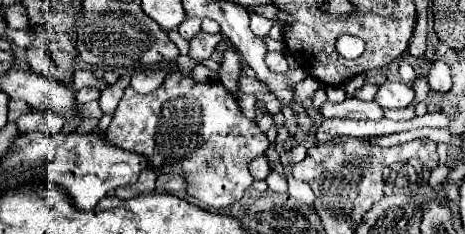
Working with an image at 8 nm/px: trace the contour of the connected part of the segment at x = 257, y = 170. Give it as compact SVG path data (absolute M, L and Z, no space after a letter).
M263 155L263 157L255 157L255 161L251 161L249 169L251 169L251 175L253 175L253 179L265 179L265 177L271 173L269 159L267 159L265 155Z

